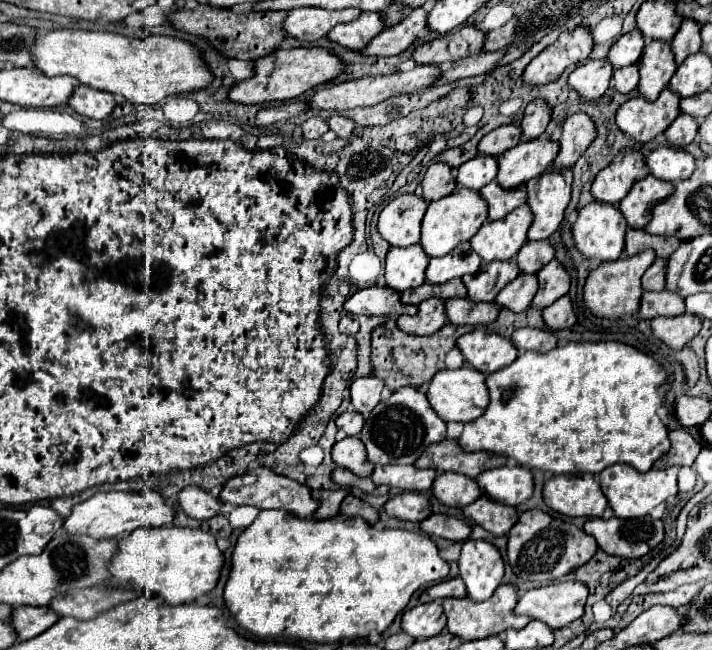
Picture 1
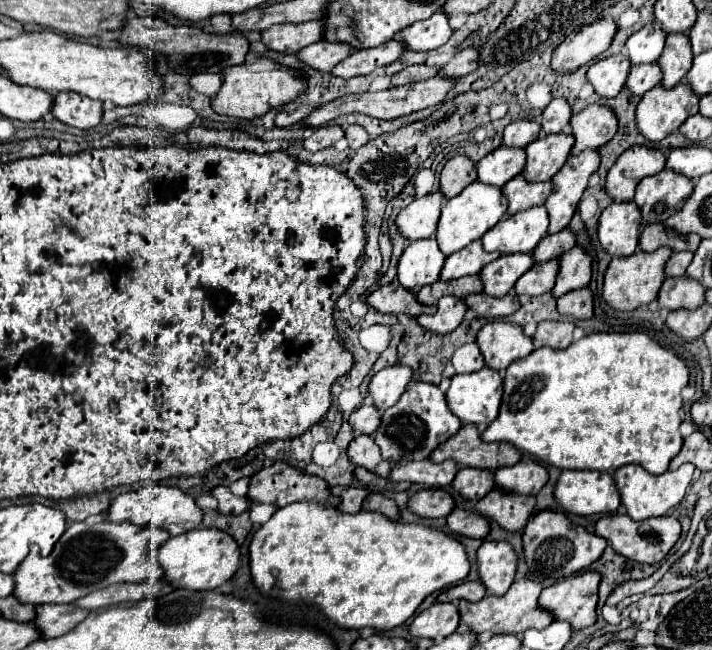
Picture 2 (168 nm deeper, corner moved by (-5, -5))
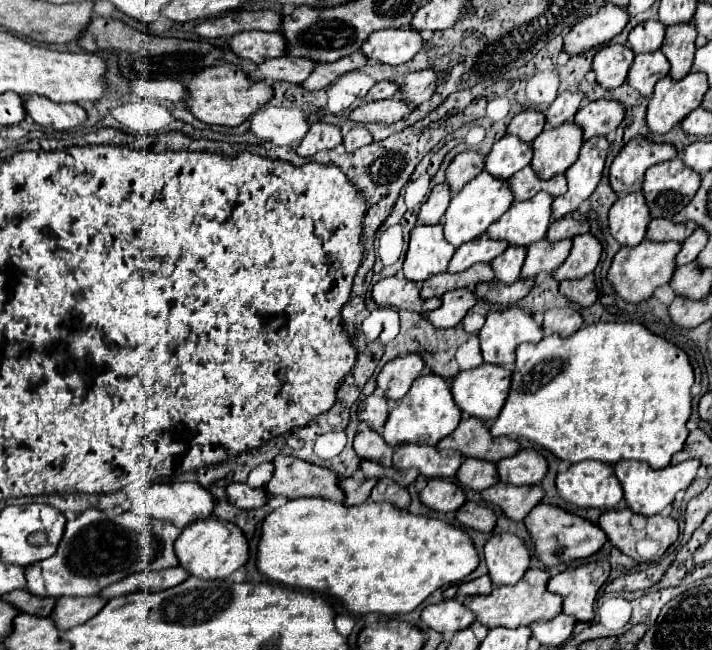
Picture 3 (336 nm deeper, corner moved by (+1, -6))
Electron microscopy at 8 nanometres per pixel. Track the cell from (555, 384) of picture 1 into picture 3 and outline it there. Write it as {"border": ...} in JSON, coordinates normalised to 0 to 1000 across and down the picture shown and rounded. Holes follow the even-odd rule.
{"border":[[[895,495],[827,498],[802,517],[774,514],[754,529],[732,529],[726,535],[718,603],[690,668],[740,674],[802,714],[827,705],[853,714],[903,708],[914,720],[937,720],[942,702],[959,689],[968,668],[962,652],[971,640],[968,600],[973,588],[976,575],[968,548],[906,502]]]}

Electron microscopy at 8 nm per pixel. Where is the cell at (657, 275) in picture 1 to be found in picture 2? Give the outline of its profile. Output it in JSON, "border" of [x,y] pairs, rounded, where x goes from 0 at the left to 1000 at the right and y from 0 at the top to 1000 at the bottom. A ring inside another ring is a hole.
{"border":[[[956,386],[956,389],[945,389],[940,395],[940,402],[934,405],[934,426],[956,426],[965,414],[965,408],[971,405],[973,389],[968,386]]]}

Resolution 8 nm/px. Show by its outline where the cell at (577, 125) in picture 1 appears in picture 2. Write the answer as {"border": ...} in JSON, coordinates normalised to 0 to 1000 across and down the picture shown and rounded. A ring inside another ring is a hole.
{"border":[[[824,162],[802,180],[802,198],[808,211],[802,238],[813,238],[822,229],[841,229],[855,220],[867,202],[867,180],[850,162]]]}

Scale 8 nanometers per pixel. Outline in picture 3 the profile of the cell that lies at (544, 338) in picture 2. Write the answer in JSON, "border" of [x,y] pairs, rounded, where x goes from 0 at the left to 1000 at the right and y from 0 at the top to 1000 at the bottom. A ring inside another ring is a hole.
{"border":[[[774,474],[763,486],[763,505],[774,505],[782,514],[805,514],[816,505],[819,489],[805,474]]]}

